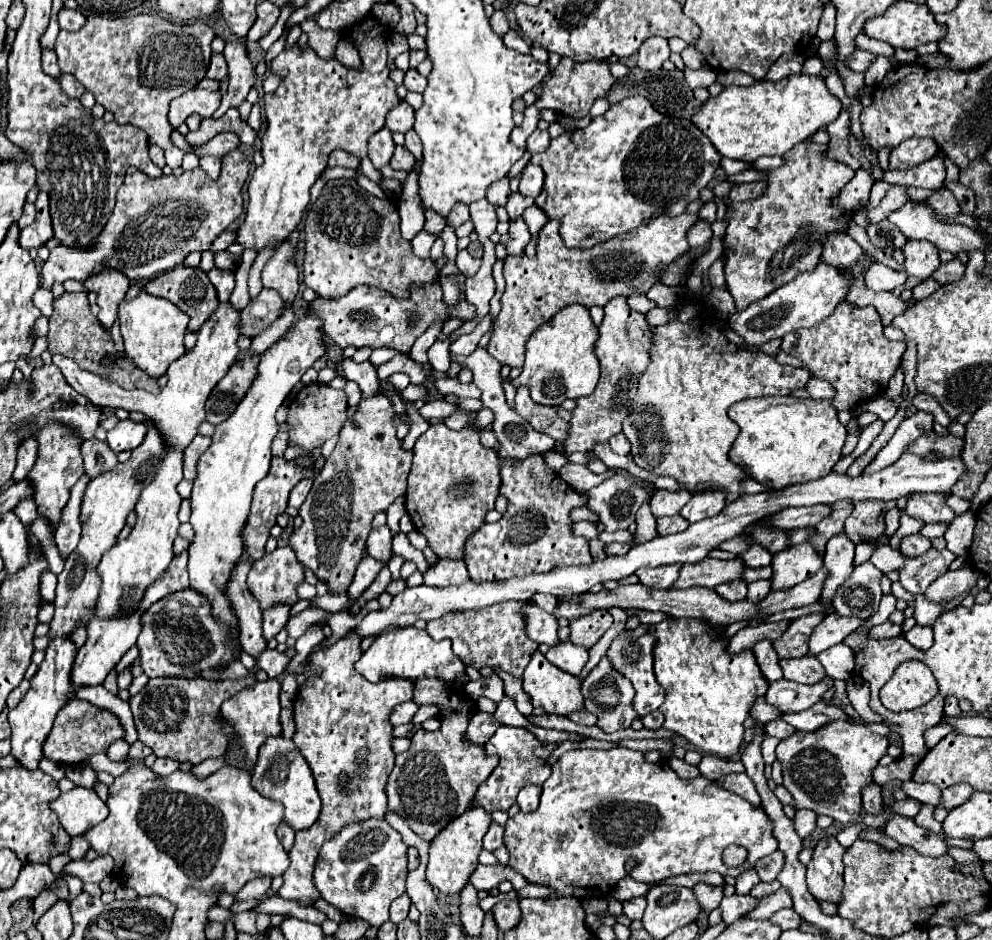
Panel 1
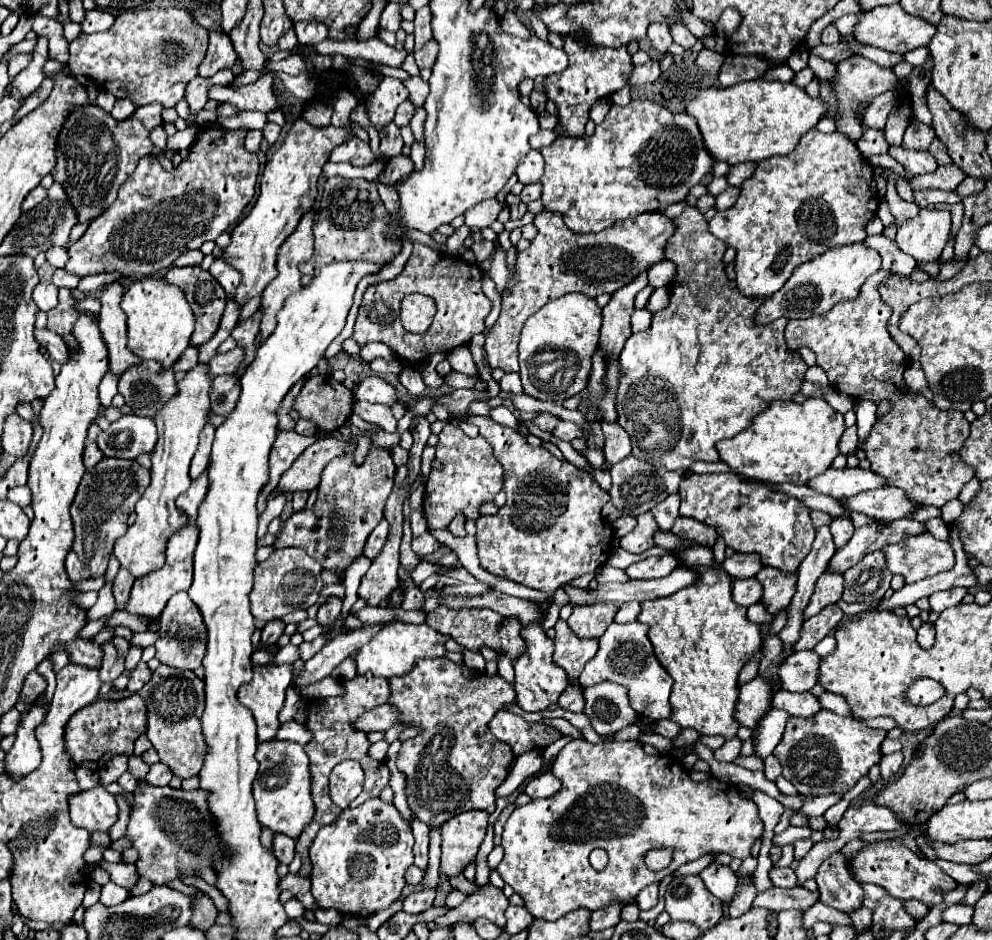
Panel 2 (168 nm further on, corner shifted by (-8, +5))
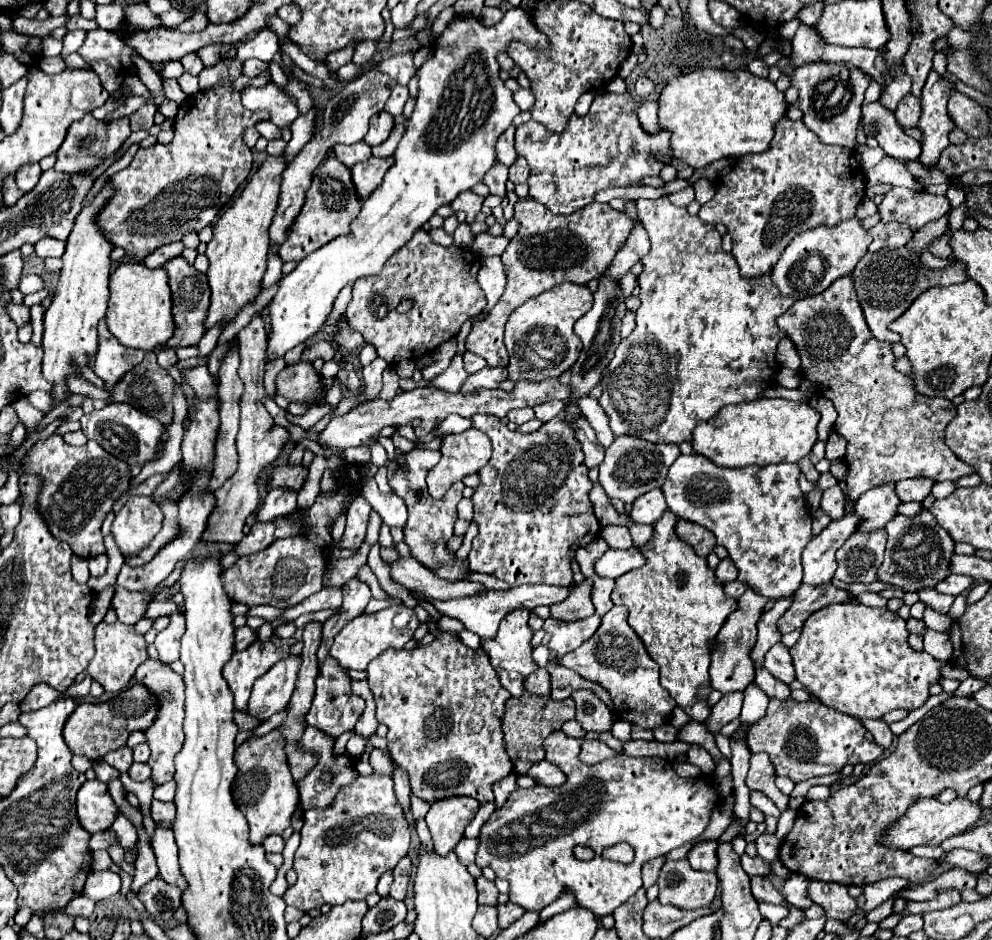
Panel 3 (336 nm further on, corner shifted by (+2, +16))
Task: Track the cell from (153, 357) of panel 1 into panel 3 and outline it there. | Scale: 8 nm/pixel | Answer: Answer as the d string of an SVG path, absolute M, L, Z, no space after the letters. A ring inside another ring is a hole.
M128 260L122 262L110 274L110 300L108 300L106 324L120 344L140 350L158 350L174 332L174 320L170 310L172 310L172 298L164 268L152 270L144 266L144 262Z

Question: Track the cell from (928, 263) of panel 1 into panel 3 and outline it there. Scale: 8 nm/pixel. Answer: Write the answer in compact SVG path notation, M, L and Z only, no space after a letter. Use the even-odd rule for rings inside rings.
M892 186L880 204L882 220L906 222L910 228L918 230L930 220L936 220L950 212L950 200L946 196L936 196L928 192L912 192L910 188Z

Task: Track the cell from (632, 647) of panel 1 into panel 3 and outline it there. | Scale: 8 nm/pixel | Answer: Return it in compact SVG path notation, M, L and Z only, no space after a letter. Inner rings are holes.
M614 606L606 616L602 616L600 628L594 632L594 636L588 642L584 642L580 648L560 658L560 666L570 668L576 674L580 674L584 680L596 682L602 688L606 688L614 712L628 714L628 716L618 716L618 720L626 720L644 730L654 730L670 720L676 702L668 696L666 690L660 688L658 664L648 656L642 640L628 626L626 618L628 618L628 608ZM632 700L636 706L632 706Z

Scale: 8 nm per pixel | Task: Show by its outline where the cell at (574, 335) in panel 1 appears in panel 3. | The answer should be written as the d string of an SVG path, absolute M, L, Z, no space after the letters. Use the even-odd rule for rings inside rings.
M562 282L554 286L552 290L546 290L544 294L538 294L536 298L524 302L518 306L508 322L504 332L504 344L510 354L508 364L508 376L510 380L546 380L556 378L578 360L580 354L580 338L574 334L574 322L584 316L592 308L592 292L588 286Z

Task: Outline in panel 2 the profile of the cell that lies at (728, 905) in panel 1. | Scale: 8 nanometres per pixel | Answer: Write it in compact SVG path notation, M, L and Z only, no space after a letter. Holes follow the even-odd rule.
M770 887L766 891L758 891L752 907L766 907L772 911L784 911L784 909L798 909L806 911L818 901L818 893L810 893L804 887Z

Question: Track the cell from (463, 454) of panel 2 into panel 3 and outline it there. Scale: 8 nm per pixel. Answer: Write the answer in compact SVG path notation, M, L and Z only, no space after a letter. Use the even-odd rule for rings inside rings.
M476 428L444 436L442 440L442 460L426 476L428 492L434 500L440 500L446 490L454 482L462 480L466 474L478 472L490 460L492 454L490 438Z

